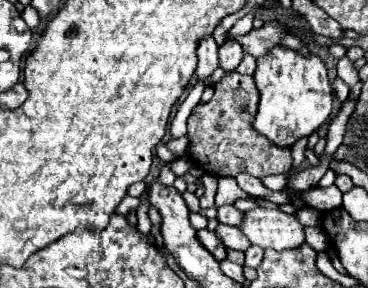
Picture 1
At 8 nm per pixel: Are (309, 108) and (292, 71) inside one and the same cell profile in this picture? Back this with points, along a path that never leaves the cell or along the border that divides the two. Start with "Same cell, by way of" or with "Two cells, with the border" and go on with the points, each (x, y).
Same cell, by way of (295, 91)

